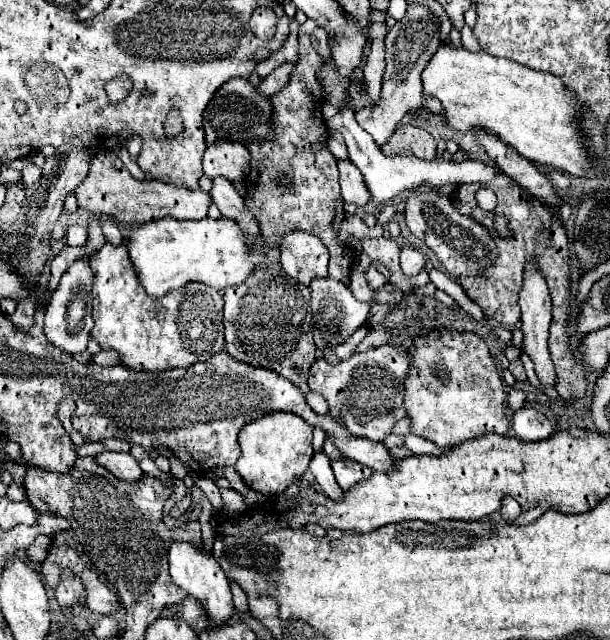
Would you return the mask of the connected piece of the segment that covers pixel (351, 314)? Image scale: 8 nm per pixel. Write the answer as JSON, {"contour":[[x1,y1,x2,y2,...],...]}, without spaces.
{"contour":[[314,278,310,282,312,290,312,332,314,332,314,344,316,348,334,348,338,344,344,344,364,322,370,310,370,304,358,302,350,288,340,280,330,278]]}

